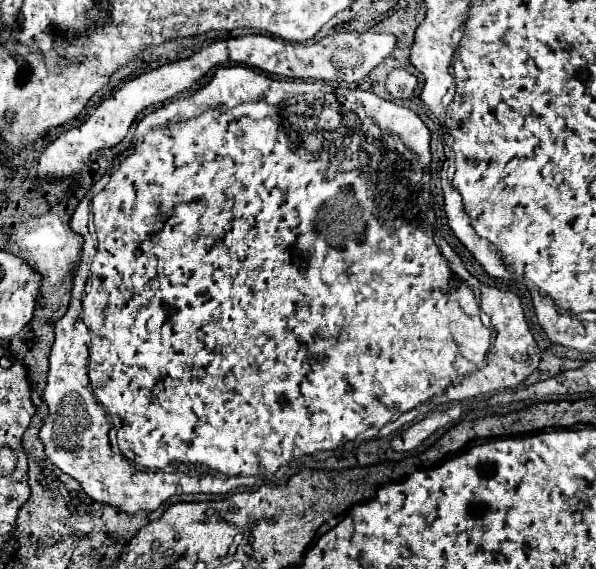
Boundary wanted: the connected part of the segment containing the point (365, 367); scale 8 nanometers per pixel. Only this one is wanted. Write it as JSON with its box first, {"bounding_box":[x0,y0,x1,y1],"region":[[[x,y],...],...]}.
{"bounding_box":[40,66,540,514],"region":[[[220,66],[200,90],[196,90],[188,98],[172,100],[170,104],[148,114],[138,124],[136,134],[146,135],[134,140],[134,152],[118,166],[116,172],[112,172],[110,182],[102,192],[98,192],[93,198],[92,194],[86,194],[80,200],[70,220],[72,230],[82,234],[84,238],[84,254],[74,272],[74,288],[68,312],[56,322],[56,340],[50,350],[50,370],[44,388],[44,400],[48,404],[50,414],[44,426],[40,428],[40,440],[46,448],[46,456],[64,474],[78,480],[82,490],[92,500],[112,504],[126,514],[138,514],[140,510],[154,512],[162,502],[166,502],[174,494],[194,494],[194,492],[216,494],[216,476],[202,478],[190,476],[206,472],[220,472],[224,476],[240,476],[240,474],[246,476],[246,468],[254,464],[254,456],[258,456],[258,464],[254,464],[254,472],[250,472],[254,486],[282,484],[298,472],[296,470],[298,464],[310,470],[344,470],[354,466],[376,464],[388,456],[386,440],[362,440],[336,448],[338,442],[342,444],[342,440],[354,440],[360,432],[368,430],[370,426],[378,426],[376,427],[378,435],[382,426],[388,424],[394,414],[408,414],[406,422],[408,424],[419,414],[430,412],[439,405],[464,402],[451,400],[467,401],[466,398],[518,386],[520,382],[526,380],[526,376],[530,376],[538,368],[540,352],[526,324],[520,298],[510,290],[482,286],[477,278],[464,270],[466,268],[463,262],[460,262],[458,254],[448,246],[448,242],[442,236],[434,235],[432,240],[432,226],[428,224],[426,218],[426,202],[422,188],[424,168],[420,164],[422,158],[430,158],[430,132],[426,124],[420,120],[420,116],[410,108],[398,106],[392,100],[385,100],[368,90],[348,88],[336,82],[308,83],[302,80],[280,80],[264,76],[246,66]]]}

